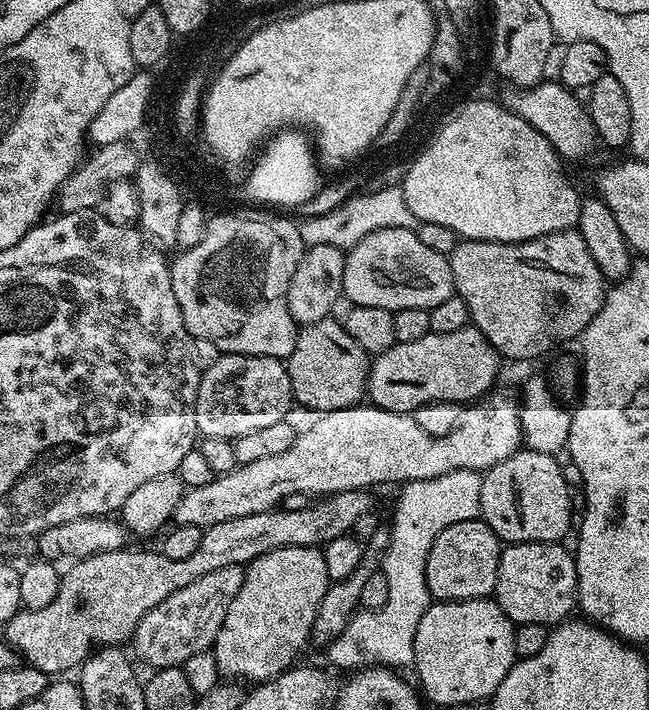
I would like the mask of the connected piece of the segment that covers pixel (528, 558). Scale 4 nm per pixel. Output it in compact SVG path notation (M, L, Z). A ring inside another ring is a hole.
M522 542L508 544L501 551L494 599L513 625L555 626L571 617L578 604L576 595L576 557L560 542Z

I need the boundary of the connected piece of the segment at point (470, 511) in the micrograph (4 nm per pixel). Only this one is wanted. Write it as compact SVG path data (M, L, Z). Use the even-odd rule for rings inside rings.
M456 470L438 478L410 480L400 490L400 498L390 519L390 548L385 553L382 569L390 586L390 598L381 608L357 611L346 630L338 633L327 645L328 660L336 668L359 670L365 666L387 666L400 670L403 664L415 665L414 634L418 634L422 614L426 614L428 605L433 603L426 586L430 548L446 526L480 516L482 476L479 472Z

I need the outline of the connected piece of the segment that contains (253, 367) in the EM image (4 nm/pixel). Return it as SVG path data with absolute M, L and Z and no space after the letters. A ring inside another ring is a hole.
M233 352L221 354L214 366L203 369L196 395L196 430L201 437L237 440L250 430L262 430L262 426L271 426L273 422L285 419L289 415L288 407L293 407L290 374L285 361L269 356L247 356Z

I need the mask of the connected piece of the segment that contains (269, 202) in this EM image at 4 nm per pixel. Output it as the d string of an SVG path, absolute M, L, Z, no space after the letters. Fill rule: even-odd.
M288 126L280 131L276 144L272 145L270 149L270 158L259 162L254 178L250 178L246 182L248 196L252 199L249 201L255 202L260 206L279 206L281 209L293 207L292 209L295 209L297 206L311 201L317 194L318 189L321 187L322 180L320 180L319 170L316 169L317 153L314 151L313 141L309 139L309 137L307 140L302 133L295 132L294 129L295 127Z

